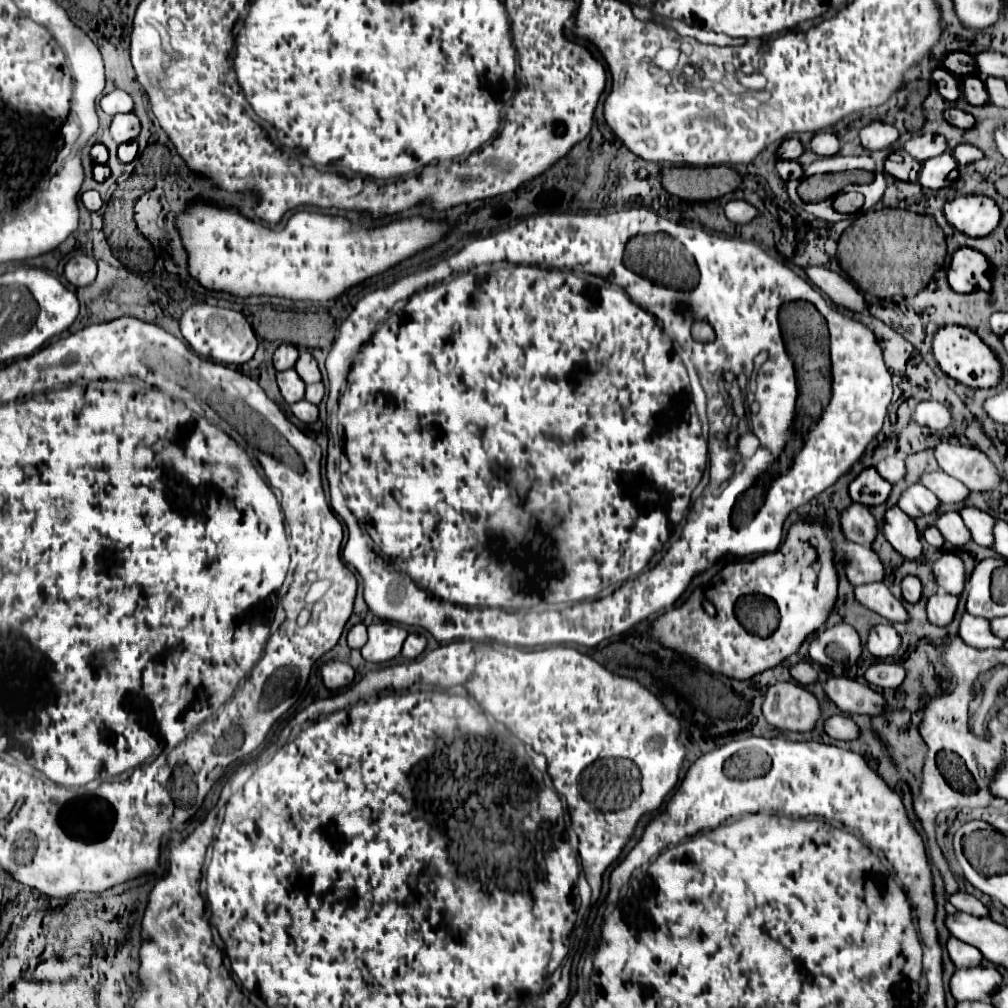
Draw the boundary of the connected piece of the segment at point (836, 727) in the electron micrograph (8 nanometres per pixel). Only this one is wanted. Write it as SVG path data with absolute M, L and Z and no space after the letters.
M834 715L834 717L826 719L824 731L826 731L826 735L830 735L832 739L850 741L850 739L856 739L856 737L858 737L858 727L856 727L856 723L854 723L850 717L846 717L846 715Z

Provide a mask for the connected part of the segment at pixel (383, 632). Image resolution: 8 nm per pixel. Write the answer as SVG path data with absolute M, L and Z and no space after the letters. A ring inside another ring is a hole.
M390 621L372 623L368 625L368 641L360 649L362 657L372 663L390 661L400 653L406 635L408 631L398 623L390 623Z

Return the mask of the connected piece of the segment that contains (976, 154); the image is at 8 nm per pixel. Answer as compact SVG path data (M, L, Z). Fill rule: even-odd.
M956 145L952 151L952 157L960 163L960 165L966 165L966 163L972 163L972 161L978 161L978 159L982 159L984 155L982 155L982 151L980 149L976 149L974 145Z

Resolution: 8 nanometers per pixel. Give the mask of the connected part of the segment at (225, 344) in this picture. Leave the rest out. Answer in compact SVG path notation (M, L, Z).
M196 303L182 313L180 333L186 339L186 343L200 357L206 357L210 361L224 363L224 365L242 365L246 361L250 361L258 347L256 335L240 311L216 307L216 305L208 305L208 303Z

